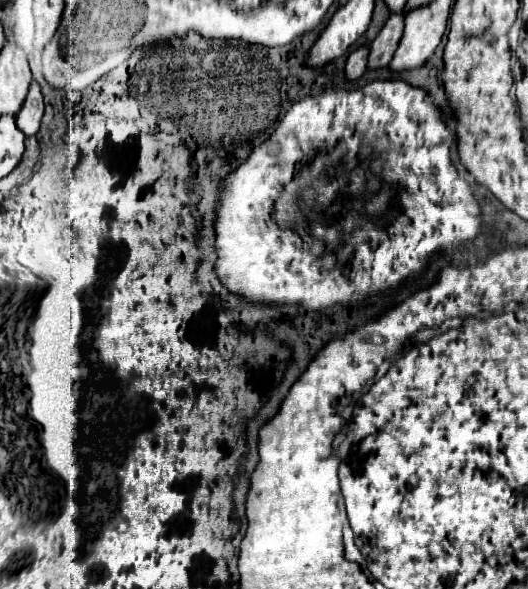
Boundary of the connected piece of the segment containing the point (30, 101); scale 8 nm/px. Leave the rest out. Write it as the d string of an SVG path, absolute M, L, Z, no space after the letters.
M33 81L15 123L25 137L33 137L41 127L41 117L43 117L43 95L41 95L39 83Z

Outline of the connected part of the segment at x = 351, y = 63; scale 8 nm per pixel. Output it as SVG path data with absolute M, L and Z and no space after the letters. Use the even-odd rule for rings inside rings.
M359 47L357 51L353 51L347 57L347 65L345 65L345 79L347 81L357 81L367 67L367 47Z

